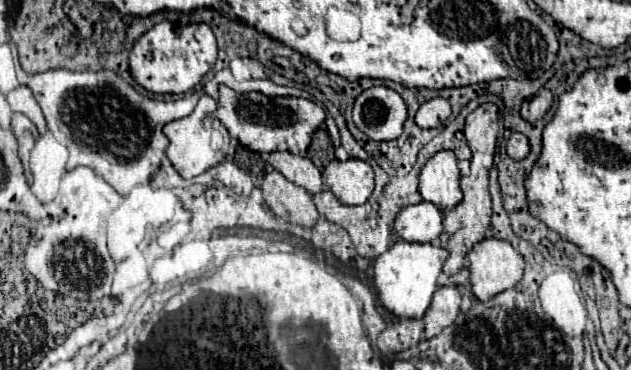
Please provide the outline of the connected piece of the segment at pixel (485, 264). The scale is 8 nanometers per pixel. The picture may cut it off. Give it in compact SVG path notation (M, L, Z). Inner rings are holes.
M496 237L478 241L468 253L472 291L480 301L514 287L524 273L524 257L508 243Z

